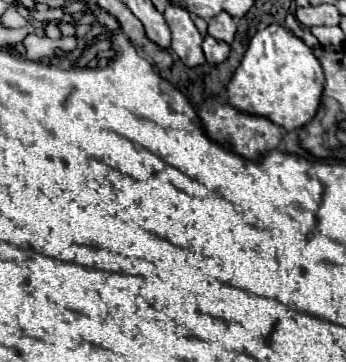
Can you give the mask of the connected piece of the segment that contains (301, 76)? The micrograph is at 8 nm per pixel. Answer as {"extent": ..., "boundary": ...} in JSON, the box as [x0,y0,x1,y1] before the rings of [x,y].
{"extent":[226,25,324,131],"boundary":[[[268,25],[252,37],[240,67],[234,71],[226,87],[226,93],[228,105],[236,111],[266,117],[286,131],[294,131],[304,127],[316,115],[322,87],[324,73],[310,47],[282,25]]]}

